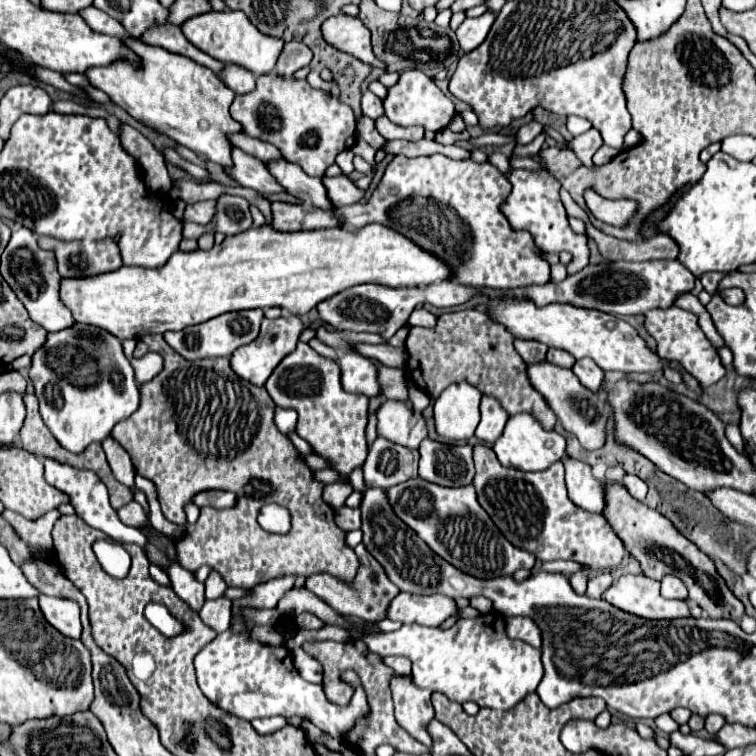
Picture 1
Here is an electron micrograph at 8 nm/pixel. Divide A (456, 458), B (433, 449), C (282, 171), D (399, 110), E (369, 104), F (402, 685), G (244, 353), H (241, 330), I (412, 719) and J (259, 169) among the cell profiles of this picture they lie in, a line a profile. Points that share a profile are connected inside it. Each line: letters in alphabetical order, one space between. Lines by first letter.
A B
C
D
E
F I
G
H
J

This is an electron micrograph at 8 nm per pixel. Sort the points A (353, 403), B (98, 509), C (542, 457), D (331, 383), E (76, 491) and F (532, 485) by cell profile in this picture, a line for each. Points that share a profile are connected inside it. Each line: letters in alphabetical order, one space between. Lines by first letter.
A D
B E
C
F

